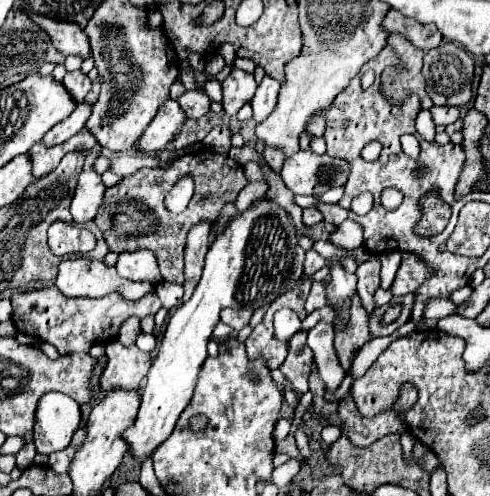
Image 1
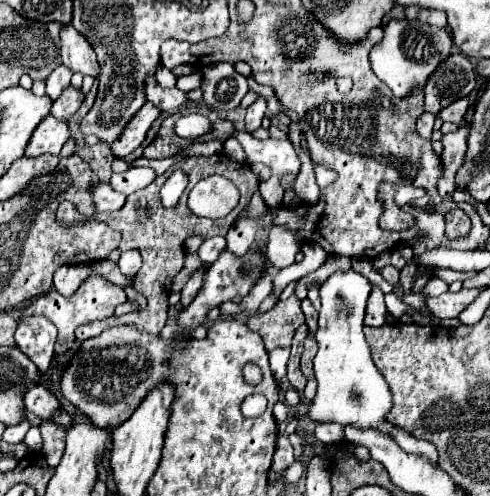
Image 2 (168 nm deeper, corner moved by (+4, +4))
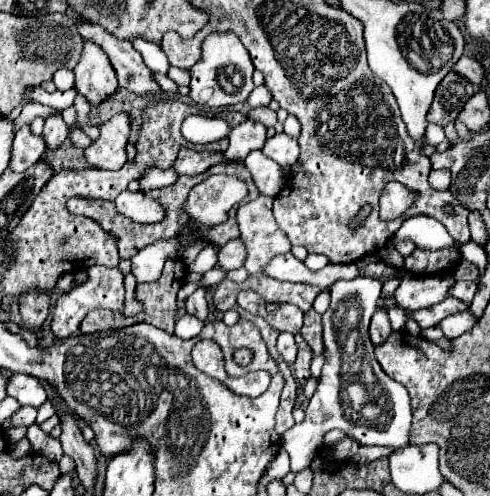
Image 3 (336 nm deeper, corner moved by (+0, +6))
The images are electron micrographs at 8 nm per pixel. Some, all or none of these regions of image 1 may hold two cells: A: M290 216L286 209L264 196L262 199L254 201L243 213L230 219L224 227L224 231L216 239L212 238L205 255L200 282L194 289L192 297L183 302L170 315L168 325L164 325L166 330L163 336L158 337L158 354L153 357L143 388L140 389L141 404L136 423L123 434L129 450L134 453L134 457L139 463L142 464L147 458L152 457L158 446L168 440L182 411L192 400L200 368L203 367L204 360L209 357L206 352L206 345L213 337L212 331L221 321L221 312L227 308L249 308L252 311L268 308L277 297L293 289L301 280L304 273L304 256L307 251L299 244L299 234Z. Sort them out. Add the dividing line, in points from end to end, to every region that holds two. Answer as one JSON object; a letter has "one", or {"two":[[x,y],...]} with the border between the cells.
{"A":"one"}

